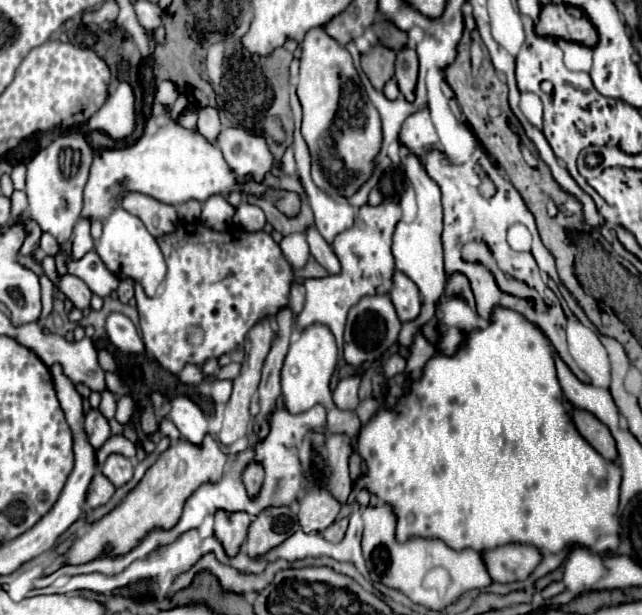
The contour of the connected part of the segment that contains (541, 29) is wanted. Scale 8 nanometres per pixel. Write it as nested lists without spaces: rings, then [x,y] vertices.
[[[546,4],[542,6],[540,20],[536,22],[538,36],[554,36],[562,40],[572,40],[592,48],[598,42],[598,32],[584,12],[566,4]]]

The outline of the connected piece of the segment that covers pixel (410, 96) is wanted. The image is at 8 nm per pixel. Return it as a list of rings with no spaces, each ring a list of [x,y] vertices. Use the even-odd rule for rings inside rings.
[[[404,48],[398,52],[394,78],[396,78],[398,88],[404,94],[404,98],[408,102],[414,102],[414,98],[416,98],[414,88],[416,88],[416,80],[418,80],[418,58],[412,48]]]

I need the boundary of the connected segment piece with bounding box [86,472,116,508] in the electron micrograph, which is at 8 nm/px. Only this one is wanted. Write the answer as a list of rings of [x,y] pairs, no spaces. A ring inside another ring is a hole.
[[[98,472],[98,476],[94,476],[94,484],[90,484],[90,496],[86,498],[86,506],[88,508],[104,506],[112,498],[114,490],[116,488],[110,484],[110,480],[106,480],[106,476]]]

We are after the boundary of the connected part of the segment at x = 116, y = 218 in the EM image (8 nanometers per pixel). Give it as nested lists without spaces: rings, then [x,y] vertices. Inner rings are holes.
[[[116,208],[108,216],[108,220],[104,220],[104,232],[96,242],[96,252],[112,274],[116,274],[118,278],[130,278],[134,282],[140,282],[146,296],[154,296],[166,276],[166,262],[156,238],[146,230],[144,222],[138,216],[122,208]]]

